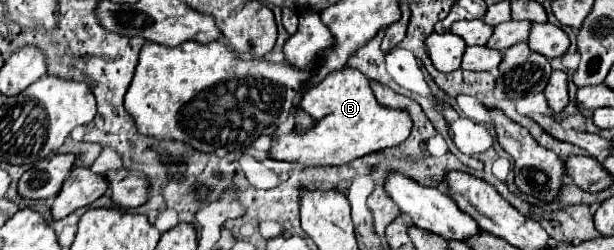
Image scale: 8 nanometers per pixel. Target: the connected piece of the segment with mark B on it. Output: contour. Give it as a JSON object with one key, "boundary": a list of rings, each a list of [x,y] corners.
{"boundary":[[[342,68],[330,72],[318,86],[310,88],[300,102],[300,108],[312,114],[318,122],[308,132],[296,132],[276,136],[271,142],[271,158],[300,162],[304,166],[332,166],[348,164],[368,152],[384,150],[404,142],[412,132],[412,118],[406,110],[382,106],[370,90],[368,78],[356,68]]]}

